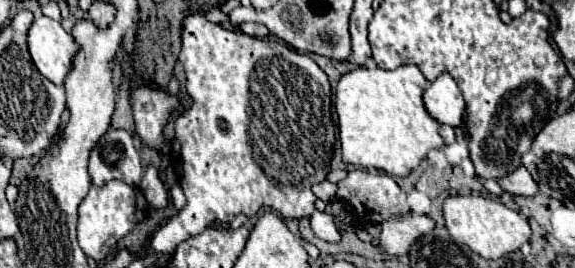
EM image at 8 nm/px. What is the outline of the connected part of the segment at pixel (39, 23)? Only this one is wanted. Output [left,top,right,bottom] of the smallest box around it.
[29,16,79,86]

